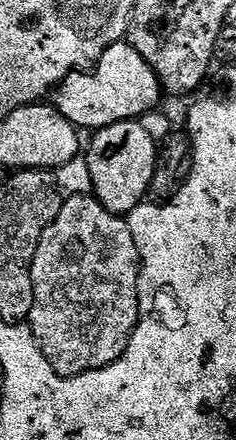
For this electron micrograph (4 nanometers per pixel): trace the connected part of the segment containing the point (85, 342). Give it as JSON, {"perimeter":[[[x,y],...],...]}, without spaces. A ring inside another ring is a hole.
{"perimeter":[[[92,194],[69,196],[62,203],[55,222],[47,225],[35,250],[31,266],[35,302],[27,321],[43,358],[51,362],[60,376],[78,376],[106,368],[124,354],[131,342],[131,334],[141,319],[137,289],[140,273],[141,259],[125,216],[116,216],[107,210]]]}

